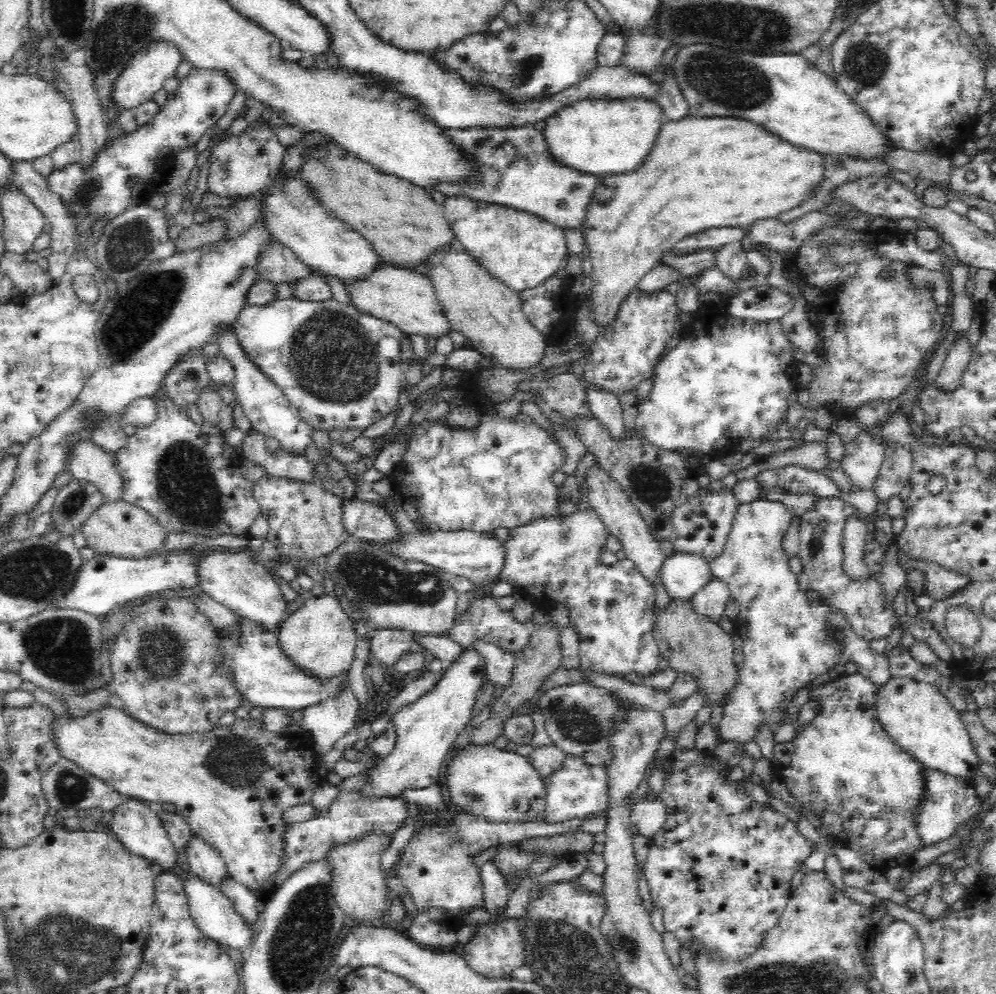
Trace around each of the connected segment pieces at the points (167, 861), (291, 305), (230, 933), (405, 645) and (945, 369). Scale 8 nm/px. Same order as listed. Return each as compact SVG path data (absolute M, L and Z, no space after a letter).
M124 797L124 800L113 808L112 814L110 832L116 835L128 850L146 857L161 872L166 872L176 866L178 850L175 850L162 819L151 804L140 799Z
M296 298L264 306L246 305L233 324L242 352L269 381L279 386L301 419L316 430L366 430L398 409L404 380L400 344L405 334L391 322L336 299L310 302Z
M192 871L182 874L179 878L188 901L190 916L196 923L198 930L200 930L204 936L219 942L221 945L230 949L241 950L246 954L250 948L250 942L252 942L252 938L254 938L254 934L256 934L258 930L249 930L244 924L243 919L236 914L230 899L222 894L219 887L207 884Z
M375 629L369 635L370 655L384 668L391 667L397 658L410 652L415 634L408 630Z
M968 337L955 338L945 355L945 361L935 378L934 389L950 395L960 386L964 372L972 358L972 345Z

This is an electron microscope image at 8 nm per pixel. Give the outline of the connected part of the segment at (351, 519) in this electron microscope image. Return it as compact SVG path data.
M353 496L341 499L341 517L349 535L366 541L387 541L400 531L395 519L382 506Z

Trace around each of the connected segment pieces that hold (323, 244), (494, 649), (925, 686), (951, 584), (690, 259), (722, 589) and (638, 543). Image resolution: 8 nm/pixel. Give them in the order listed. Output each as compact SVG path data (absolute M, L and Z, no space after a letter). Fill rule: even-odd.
M258 122L249 124L240 136L214 136L208 158L208 191L218 196L241 198L234 208L224 212L228 218L228 232L224 238L243 233L256 217L263 214L272 237L290 248L302 263L312 267L314 274L336 276L345 286L350 286L366 280L382 268L385 263L367 238L316 202L303 181L306 160L317 149L333 142L325 132L307 132L300 142L286 148L280 144L274 131Z
M475 638L471 642L472 651L480 655L486 666L486 681L492 683L496 690L505 687L512 676L515 666L515 656L500 649L496 643L487 639Z
M891 677L886 684L877 688L876 717L884 731L908 754L911 754L925 769L939 770L946 776L957 778L972 785L975 774L980 772L980 760L972 739L964 727L961 712L932 683Z
M902 553L898 559L900 559L900 565L906 570L908 567L918 567L918 569L924 571L927 580L926 595L936 601L955 595L971 583L967 576L946 572L939 566L920 560L913 560L905 553Z
M710 249L690 254L677 254L671 250L662 256L658 264L671 268L683 278L694 273L700 273L706 268L714 267L713 260L716 253L717 250Z
M716 579L701 588L701 590L690 600L692 611L705 617L708 621L718 625L725 616L725 608L731 598L728 586Z
M597 465L587 470L584 482L585 497L589 505L596 509L596 513L600 515L600 520L607 526L608 532L614 538L618 538L626 558L633 562L634 568L648 580L654 589L662 587L662 566L667 556L660 550L659 541L652 536L646 521L628 500L621 486L614 482L608 473L597 468Z

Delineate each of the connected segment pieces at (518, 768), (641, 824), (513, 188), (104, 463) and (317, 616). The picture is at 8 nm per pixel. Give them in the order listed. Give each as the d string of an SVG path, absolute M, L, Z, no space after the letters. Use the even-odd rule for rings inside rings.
M468 744L457 753L451 754L443 769L442 778L446 778L446 786L450 794L451 802L462 808L462 812L472 814L475 817L484 817L488 822L493 823L524 823L538 820L546 806L548 796L546 778L532 766L527 756L520 753L498 750L492 746L472 746ZM520 800L528 800L530 804L526 812L518 810Z
M656 794L654 800L644 797L643 800L634 804L629 813L638 833L647 838L652 838L668 820L668 807Z
M522 126L514 129L472 128L472 129L442 129L440 135L456 147L460 148L460 157L472 165L472 178L460 182L438 182L429 186L429 192L440 192L445 197L469 198L476 202L506 206L532 214L542 220L556 225L564 230L583 230L586 226L588 204L594 198L594 190L600 185L598 175L586 174L571 167L559 164L548 147L543 132L534 130L533 126Z
M93 441L72 446L67 470L75 481L95 486L103 504L114 504L124 498L124 481L116 472L113 455L105 453Z
M324 594L302 601L300 608L285 620L277 638L286 655L298 667L322 678L342 674L351 668L356 639L360 637L356 635L353 622L345 616L342 608L336 594Z

